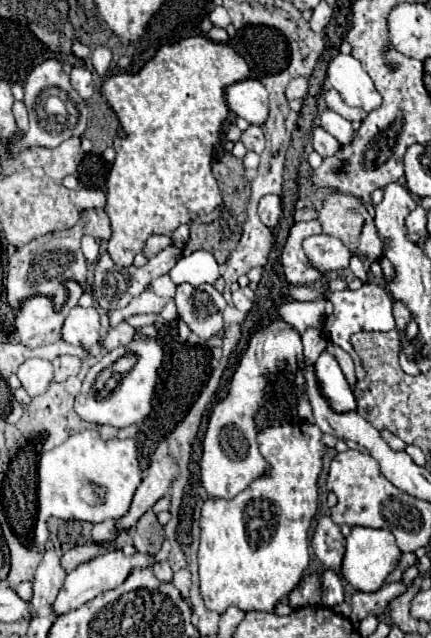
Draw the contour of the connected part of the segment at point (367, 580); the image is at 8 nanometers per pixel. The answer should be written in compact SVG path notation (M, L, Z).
M354 526L350 536L346 538L346 550L344 550L344 560L342 560L342 580L348 582L354 590L374 592L386 582L386 576L396 568L400 554L402 552L398 550L390 530Z

